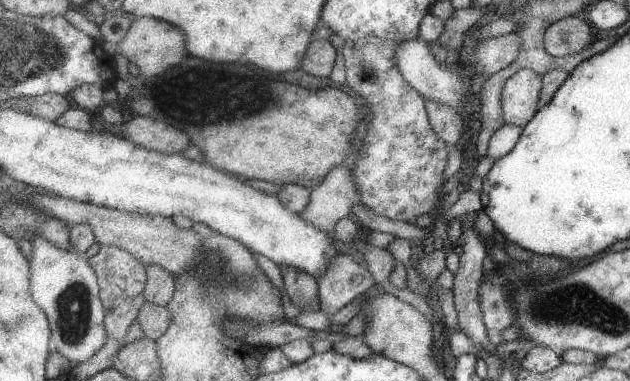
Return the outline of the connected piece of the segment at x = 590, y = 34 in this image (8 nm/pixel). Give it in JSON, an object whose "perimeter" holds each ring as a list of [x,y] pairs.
{"perimeter":[[[584,16],[560,19],[550,24],[545,34],[545,47],[555,57],[581,53],[593,45],[596,28]]]}

